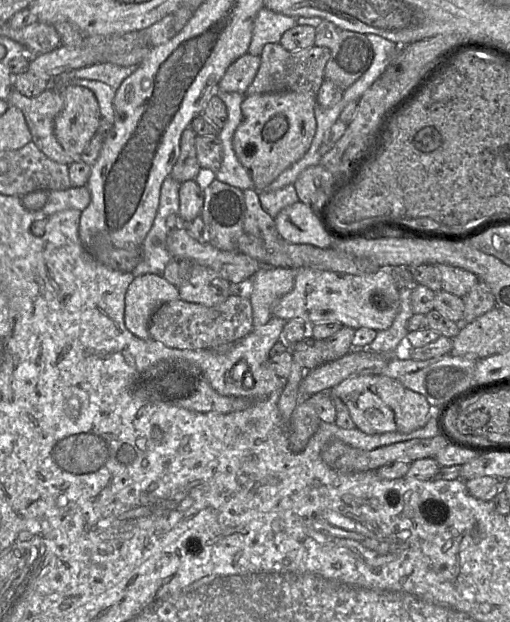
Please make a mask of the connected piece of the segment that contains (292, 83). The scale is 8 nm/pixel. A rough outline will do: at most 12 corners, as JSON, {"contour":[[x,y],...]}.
{"contour":[[267,43],[244,95],[316,95],[329,49]]}

